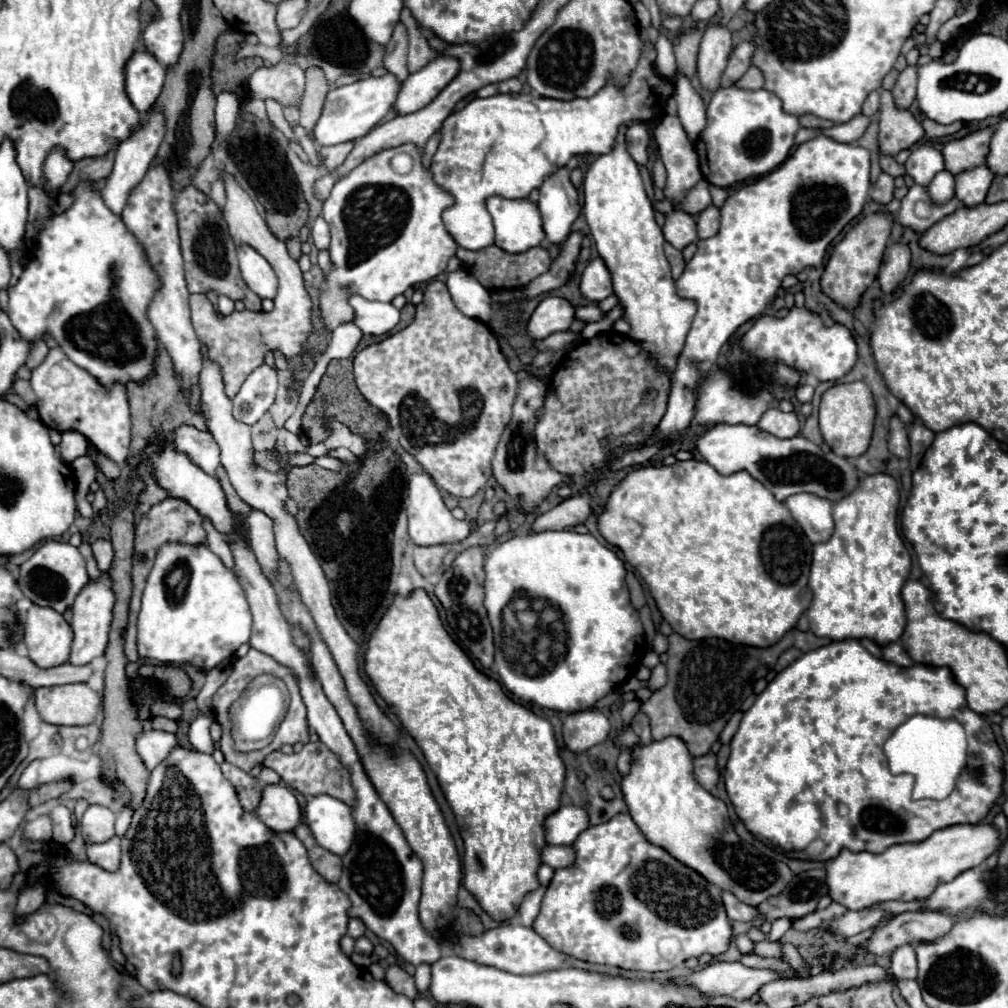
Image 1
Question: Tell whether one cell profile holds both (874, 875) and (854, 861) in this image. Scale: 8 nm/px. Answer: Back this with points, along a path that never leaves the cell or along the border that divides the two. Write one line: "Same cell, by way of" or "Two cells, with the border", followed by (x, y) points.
Same cell, by way of (862, 871)

